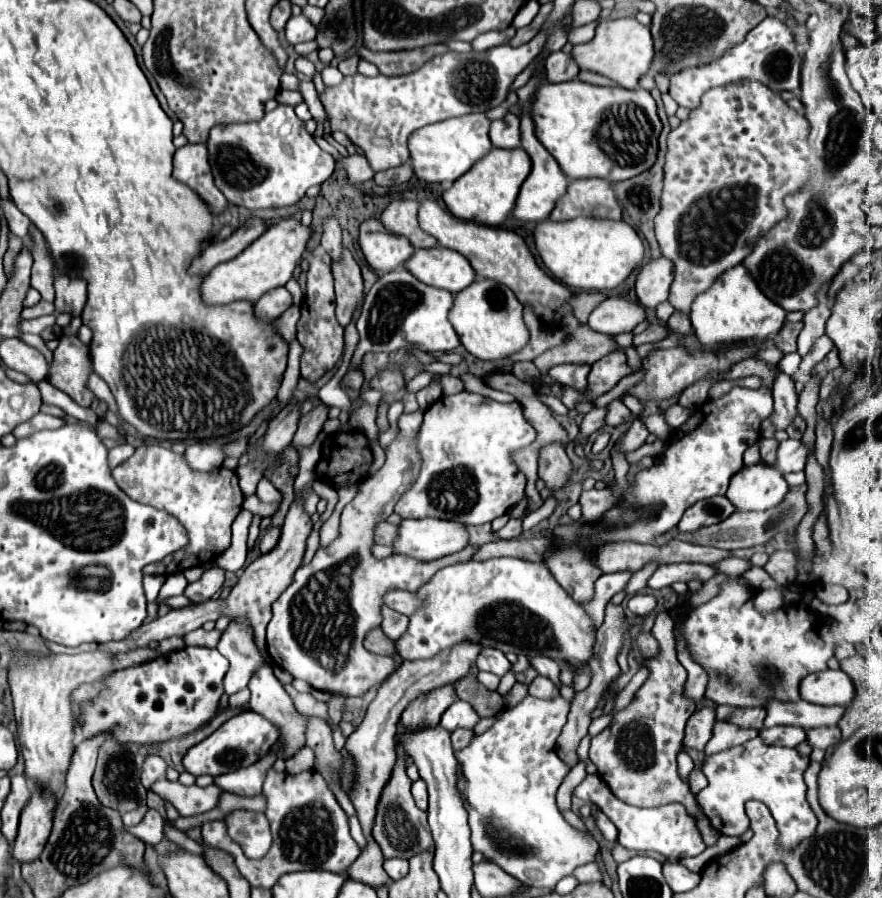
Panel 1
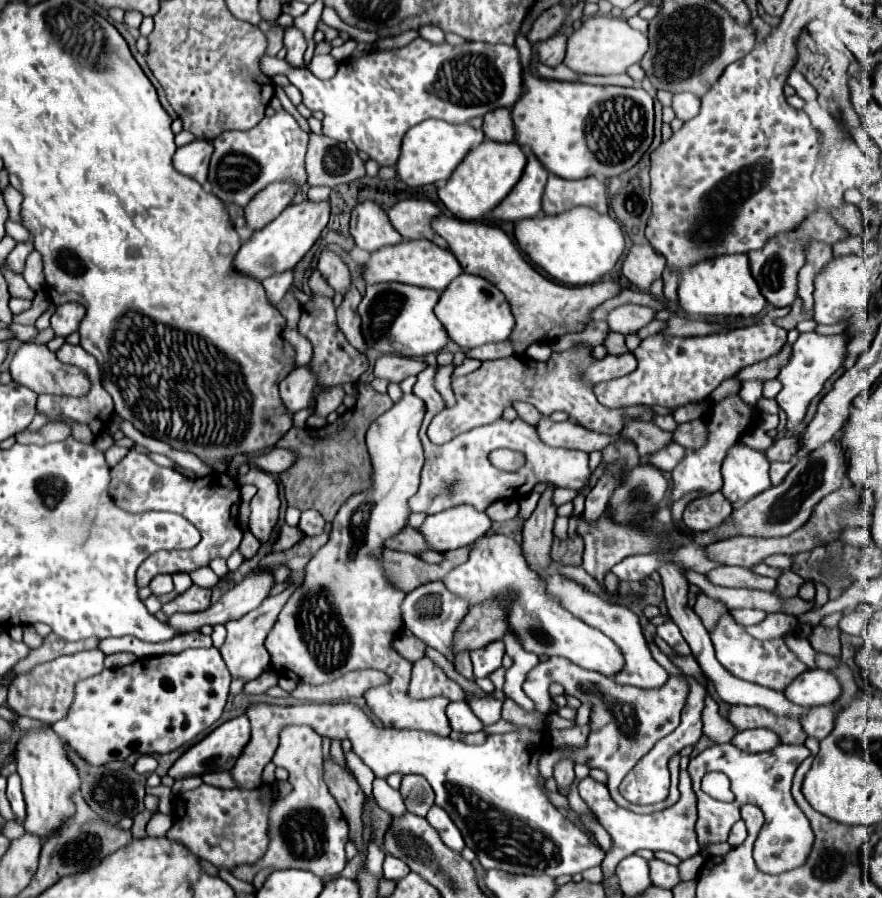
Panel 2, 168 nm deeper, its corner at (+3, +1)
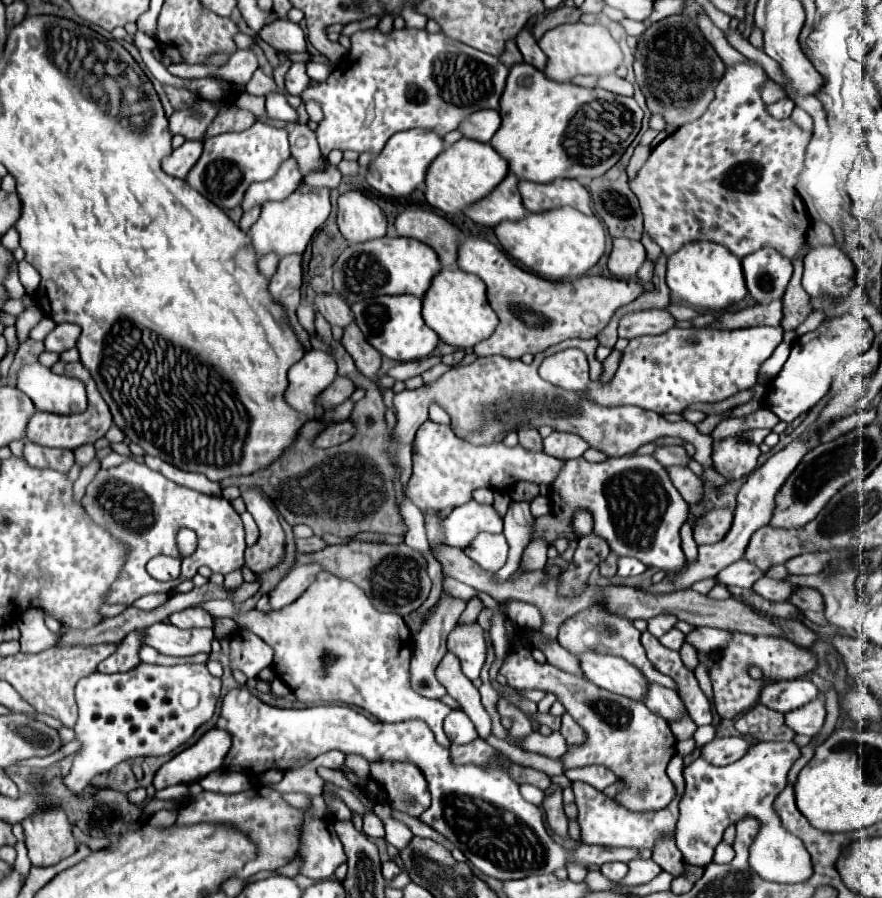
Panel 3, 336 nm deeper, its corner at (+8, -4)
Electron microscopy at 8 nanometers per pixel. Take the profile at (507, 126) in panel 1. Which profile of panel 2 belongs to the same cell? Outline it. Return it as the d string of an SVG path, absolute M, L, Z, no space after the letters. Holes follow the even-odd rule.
M496 108L496 110L488 112L484 116L482 130L490 140L496 140L496 142L514 142L516 140L512 116L510 116L510 110L506 110L506 108Z

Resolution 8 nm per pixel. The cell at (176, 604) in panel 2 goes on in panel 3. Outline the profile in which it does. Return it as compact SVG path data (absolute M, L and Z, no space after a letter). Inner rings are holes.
M183 609L183 611L177 611L169 617L169 621L175 625L175 627L181 627L181 629L193 629L193 627L213 627L213 617L209 613L203 613L201 609Z

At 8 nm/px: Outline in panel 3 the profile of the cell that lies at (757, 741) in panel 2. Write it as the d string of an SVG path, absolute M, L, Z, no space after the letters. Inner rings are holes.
M717 737L701 747L701 759L723 767L743 757L743 753L747 753L747 747L751 747L751 743L747 743L743 737Z

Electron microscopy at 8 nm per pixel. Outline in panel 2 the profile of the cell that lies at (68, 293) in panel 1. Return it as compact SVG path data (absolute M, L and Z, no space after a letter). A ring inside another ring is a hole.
M66 302L66 304L56 306L52 314L52 328L56 336L66 338L74 330L78 330L78 324L82 318L84 318L84 306L78 302Z

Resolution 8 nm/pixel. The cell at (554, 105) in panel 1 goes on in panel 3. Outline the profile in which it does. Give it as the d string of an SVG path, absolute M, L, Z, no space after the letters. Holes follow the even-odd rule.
M519 63L511 67L507 85L501 97L501 127L489 141L489 145L509 163L509 171L523 181L547 183L559 177L577 179L577 177L599 177L611 169L619 157L625 153L627 145L635 139L641 129L643 111L633 97L623 97L609 93L605 89L587 89L573 83L555 83L545 77L543 71Z

